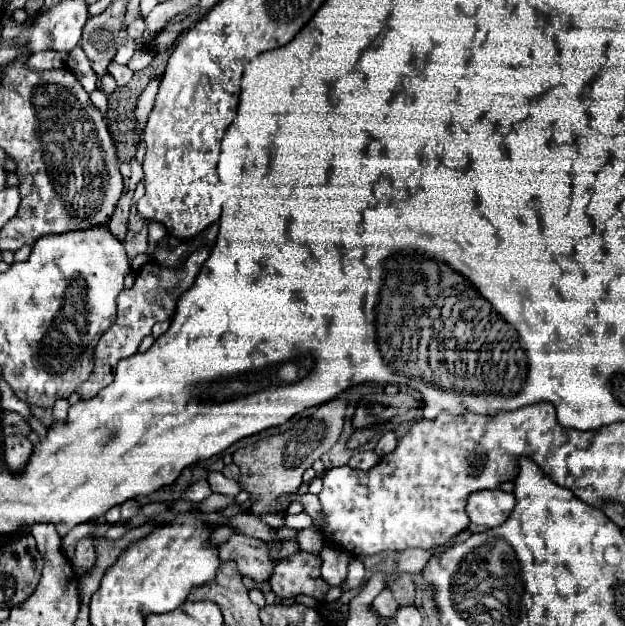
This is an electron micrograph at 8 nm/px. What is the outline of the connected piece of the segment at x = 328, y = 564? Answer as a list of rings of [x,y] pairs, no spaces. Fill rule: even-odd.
[[[325,544],[321,550],[321,576],[329,586],[341,588],[347,578],[347,566],[349,566],[349,554],[333,544]]]

